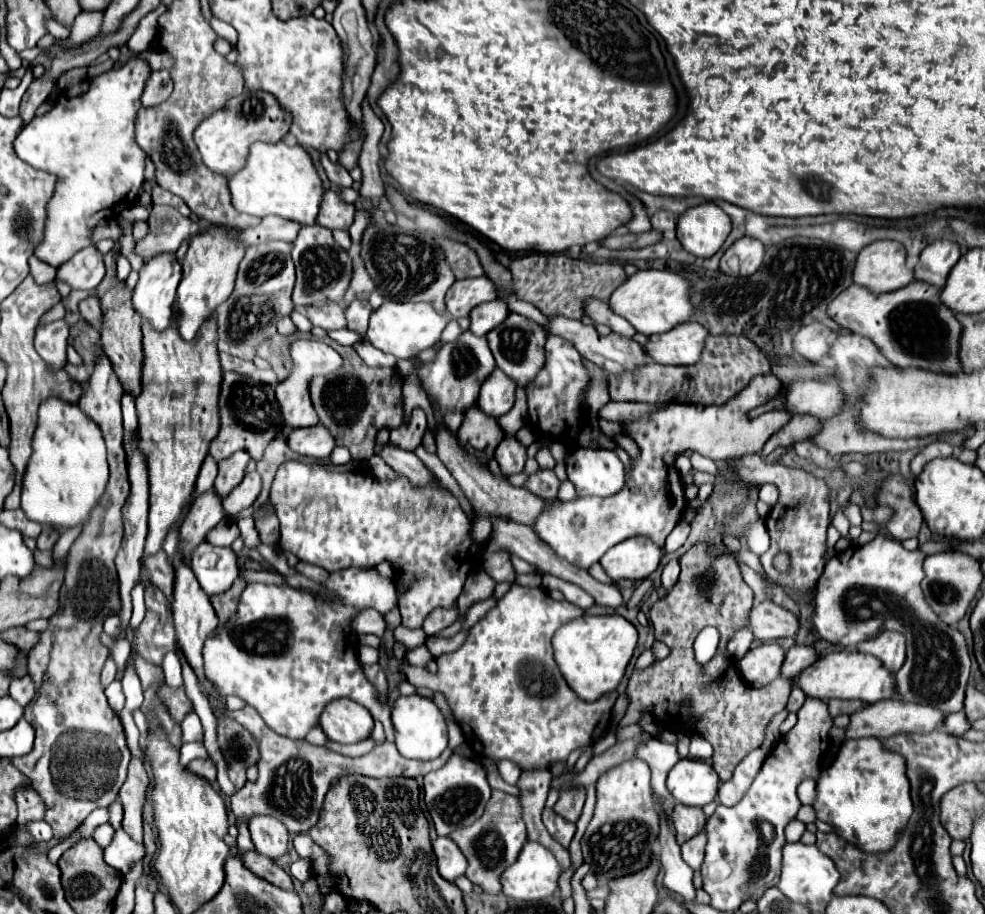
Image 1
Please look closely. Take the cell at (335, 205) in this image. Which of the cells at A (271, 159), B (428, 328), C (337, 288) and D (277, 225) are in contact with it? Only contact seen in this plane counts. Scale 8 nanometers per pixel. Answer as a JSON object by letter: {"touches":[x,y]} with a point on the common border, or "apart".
{"A":{"touches":[319,206]},"B":"apart","C":{"touches":[324,226]},"D":"apart"}

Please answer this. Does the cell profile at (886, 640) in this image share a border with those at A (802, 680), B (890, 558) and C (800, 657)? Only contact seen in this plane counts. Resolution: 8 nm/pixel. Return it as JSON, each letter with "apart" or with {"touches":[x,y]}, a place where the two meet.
{"A":{"touches":[875,658]},"B":{"touches":[879,634]},"C":"apart"}

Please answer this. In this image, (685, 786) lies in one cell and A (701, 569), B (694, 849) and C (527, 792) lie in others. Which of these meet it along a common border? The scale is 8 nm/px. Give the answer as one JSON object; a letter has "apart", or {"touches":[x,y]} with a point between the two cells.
{"A":{"touches":[715,771]},"B":"apart","C":"apart"}

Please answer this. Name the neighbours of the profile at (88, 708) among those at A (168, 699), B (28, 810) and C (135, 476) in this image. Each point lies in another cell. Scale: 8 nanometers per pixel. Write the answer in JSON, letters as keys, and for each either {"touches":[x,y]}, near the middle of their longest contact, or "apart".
{"A":"apart","B":{"touches":[41,798]},"C":{"touches":[123,534]}}

